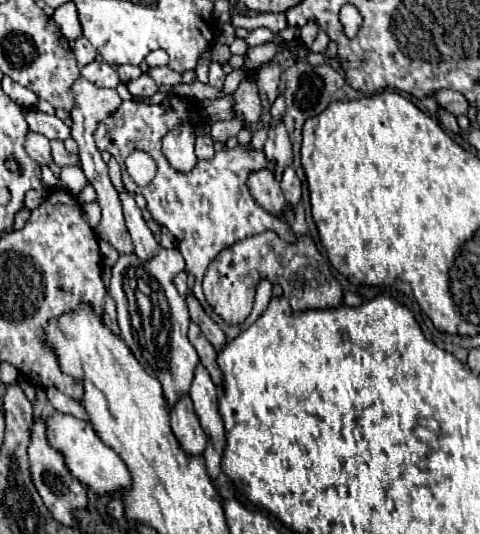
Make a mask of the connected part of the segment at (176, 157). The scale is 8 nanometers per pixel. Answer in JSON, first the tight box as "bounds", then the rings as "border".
{"bounds":[162,123,196,171],"border":[[[182,123],[170,129],[162,137],[162,151],[170,165],[178,171],[190,171],[196,165],[196,155],[194,155],[194,125],[192,123]]]}

